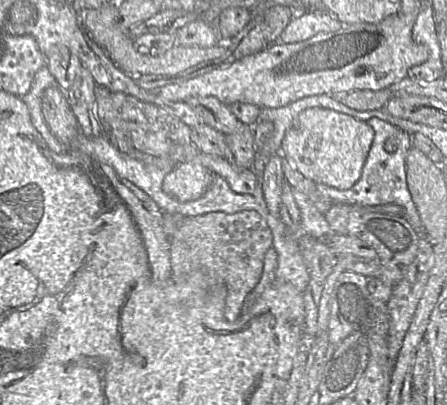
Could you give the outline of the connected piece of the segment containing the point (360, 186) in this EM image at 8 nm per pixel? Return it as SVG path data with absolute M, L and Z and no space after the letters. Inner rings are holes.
M376 117L370 118L366 122L374 130L374 139L359 180L351 188L346 190L335 189L323 184L317 184L317 190L324 199L331 200L335 203L356 204L361 206L397 204L403 207L404 214L402 217L410 223L417 235L425 236L420 217L406 183L405 162L411 147L411 135ZM388 138L393 138L397 143L397 148L394 152L386 152L384 150L384 142Z

